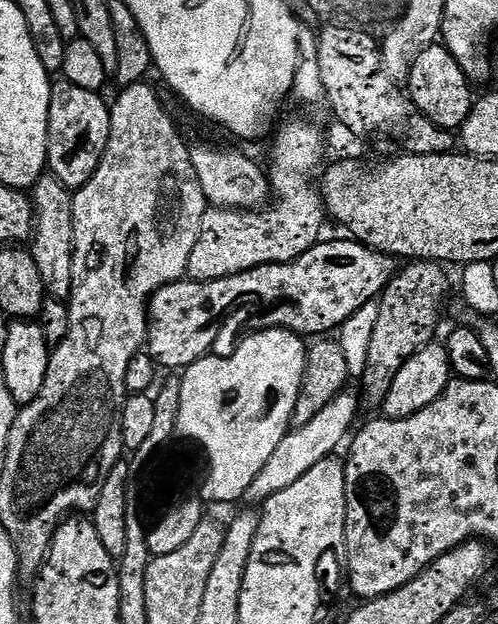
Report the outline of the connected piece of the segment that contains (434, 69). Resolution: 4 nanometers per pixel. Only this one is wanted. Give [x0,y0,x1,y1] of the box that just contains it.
[406,43,474,131]

